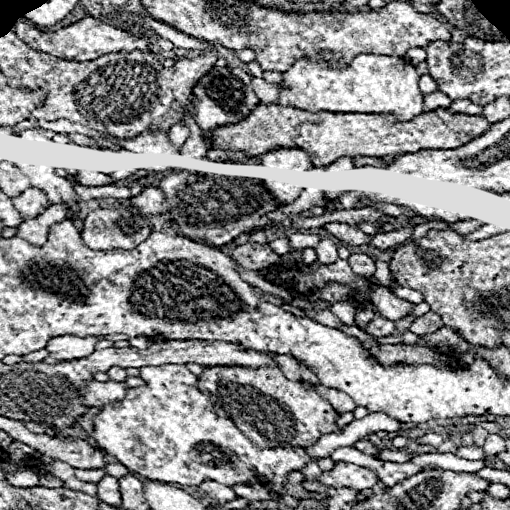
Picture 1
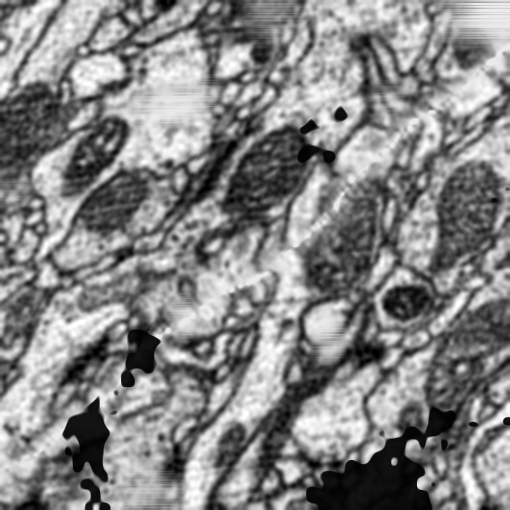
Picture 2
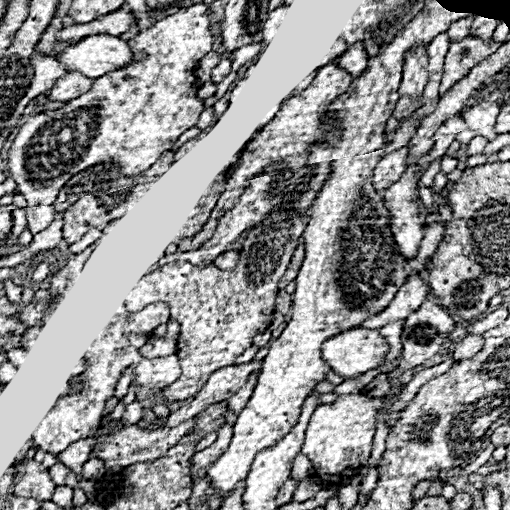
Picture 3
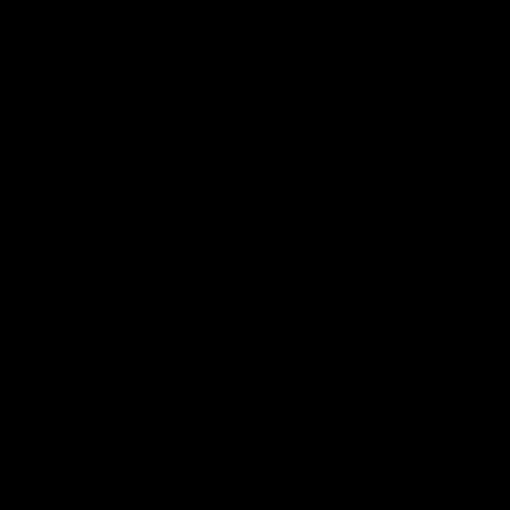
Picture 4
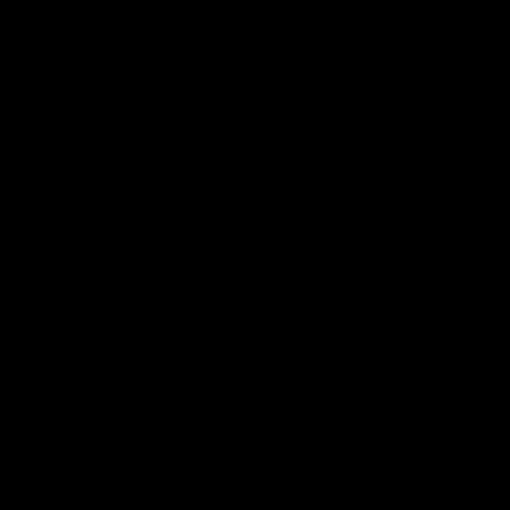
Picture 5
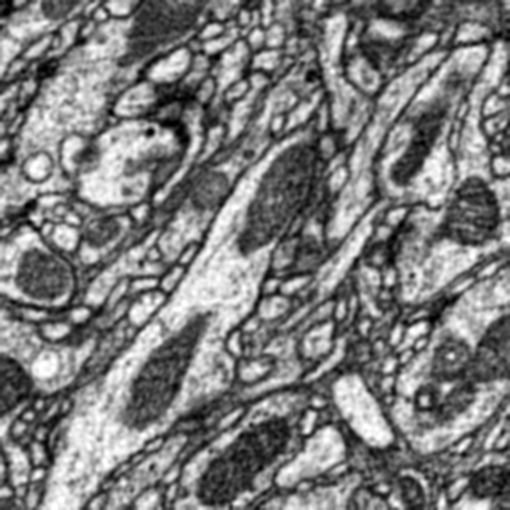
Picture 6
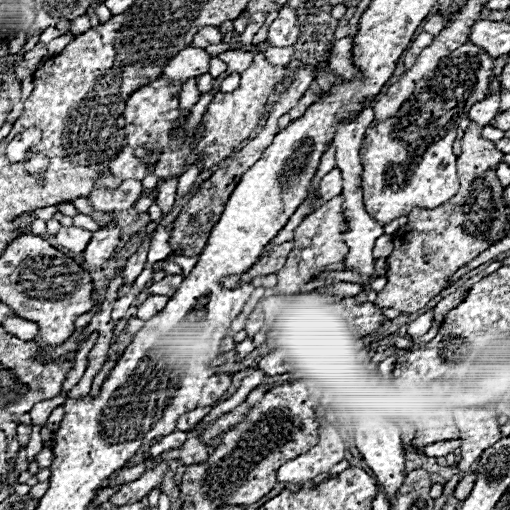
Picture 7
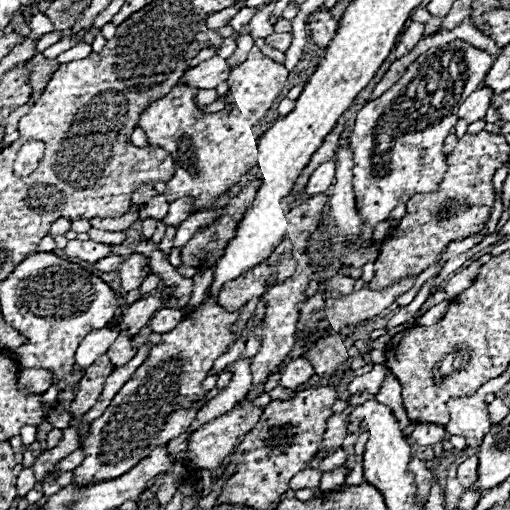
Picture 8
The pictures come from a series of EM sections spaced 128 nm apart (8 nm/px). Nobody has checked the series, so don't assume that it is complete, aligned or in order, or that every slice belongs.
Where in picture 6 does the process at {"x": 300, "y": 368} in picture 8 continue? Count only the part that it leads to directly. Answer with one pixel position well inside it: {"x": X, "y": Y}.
{"x": 248, "y": 369}

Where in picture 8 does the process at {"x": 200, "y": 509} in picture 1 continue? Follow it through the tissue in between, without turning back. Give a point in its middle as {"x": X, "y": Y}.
{"x": 206, "y": 77}

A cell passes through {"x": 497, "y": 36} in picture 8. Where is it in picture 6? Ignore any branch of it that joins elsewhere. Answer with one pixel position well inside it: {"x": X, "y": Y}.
{"x": 467, "y": 33}

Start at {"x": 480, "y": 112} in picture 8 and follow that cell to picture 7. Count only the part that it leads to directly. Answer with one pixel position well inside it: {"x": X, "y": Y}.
{"x": 485, "y": 110}

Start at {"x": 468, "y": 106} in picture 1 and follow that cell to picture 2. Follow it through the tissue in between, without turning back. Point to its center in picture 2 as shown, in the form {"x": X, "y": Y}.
{"x": 272, "y": 482}

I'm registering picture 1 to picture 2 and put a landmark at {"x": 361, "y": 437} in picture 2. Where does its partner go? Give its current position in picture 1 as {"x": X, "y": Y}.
{"x": 373, "y": 60}

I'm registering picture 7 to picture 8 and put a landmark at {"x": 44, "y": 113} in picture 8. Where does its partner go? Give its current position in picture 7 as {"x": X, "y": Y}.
{"x": 39, "y": 100}

